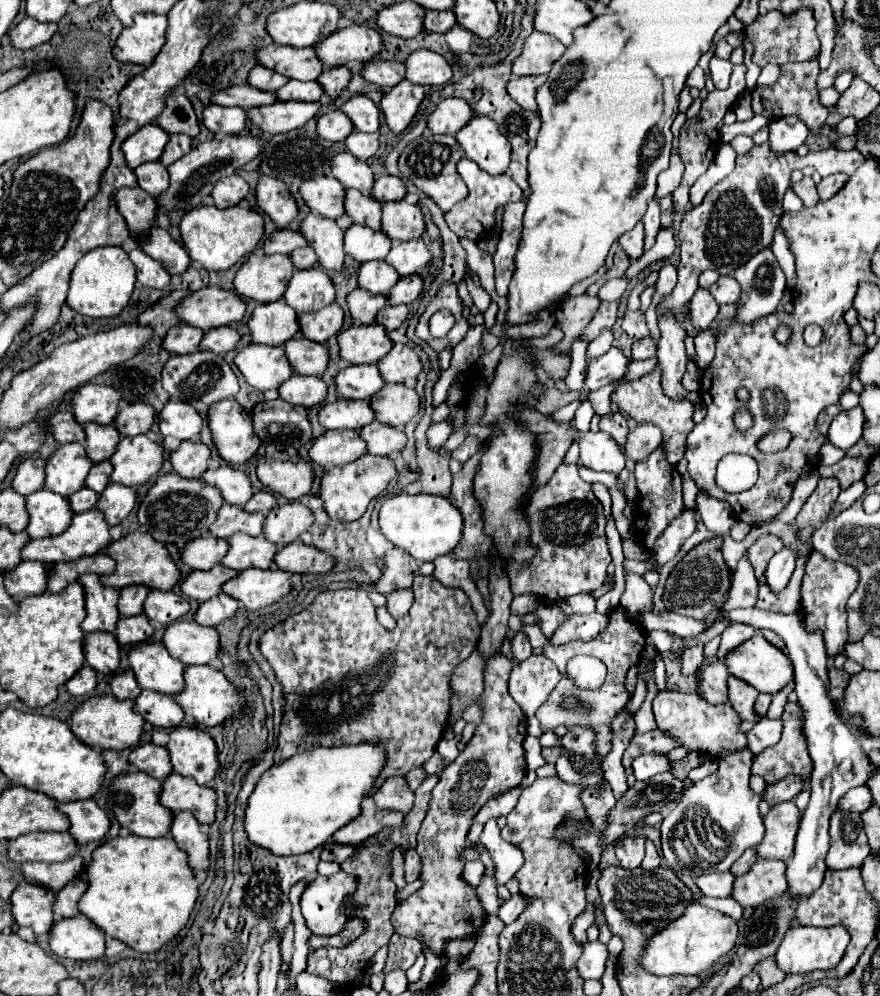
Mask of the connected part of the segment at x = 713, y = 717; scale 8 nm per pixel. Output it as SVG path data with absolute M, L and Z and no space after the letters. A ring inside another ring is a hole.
M668 688L658 692L658 696L654 698L654 718L658 730L664 732L666 736L672 736L688 752L700 752L722 758L730 752L746 748L746 734L740 730L742 720L730 702L708 704L706 700L700 700L700 696L692 692L678 692Z

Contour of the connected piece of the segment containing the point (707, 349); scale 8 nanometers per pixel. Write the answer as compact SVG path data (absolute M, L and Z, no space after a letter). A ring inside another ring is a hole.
M698 332L698 336L694 338L694 348L696 348L696 366L698 368L706 368L712 362L712 354L714 354L714 334L708 332Z

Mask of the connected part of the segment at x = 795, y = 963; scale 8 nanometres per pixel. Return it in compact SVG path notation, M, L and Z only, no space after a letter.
M792 926L790 932L784 934L784 940L776 952L776 964L786 974L804 974L816 968L830 970L842 960L848 942L850 942L850 934L844 926L830 926L830 928Z

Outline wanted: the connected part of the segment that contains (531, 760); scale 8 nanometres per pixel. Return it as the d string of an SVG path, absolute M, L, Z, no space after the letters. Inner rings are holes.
M528 736L524 740L524 750L526 750L526 762L528 762L528 768L540 768L546 764L546 760L542 758L542 746L540 746L540 740L534 738L534 736Z

